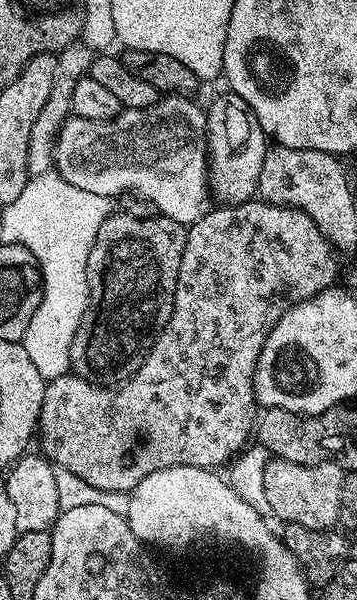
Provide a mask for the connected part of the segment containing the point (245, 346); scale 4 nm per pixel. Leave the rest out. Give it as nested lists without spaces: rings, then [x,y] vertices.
[[[260,200],[221,204],[216,208],[218,210],[210,209],[198,222],[192,223],[188,227],[183,256],[179,264],[179,280],[175,288],[171,320],[155,340],[151,352],[143,360],[141,367],[126,382],[116,386],[102,386],[96,382],[88,382],[87,379],[72,372],[46,381],[43,392],[43,408],[39,412],[37,421],[39,442],[41,438],[42,446],[40,449],[43,451],[44,457],[48,458],[54,466],[62,466],[67,468],[67,472],[75,472],[75,476],[79,476],[79,480],[87,480],[87,484],[91,484],[91,488],[123,494],[133,491],[147,476],[151,476],[151,472],[159,472],[163,468],[175,468],[176,466],[221,468],[217,466],[223,465],[222,467],[224,467],[230,460],[236,459],[237,455],[246,449],[247,443],[250,441],[248,438],[251,438],[255,430],[255,419],[259,413],[257,397],[253,391],[255,364],[259,360],[259,352],[263,348],[271,328],[275,328],[275,324],[288,312],[291,306],[329,289],[338,281],[338,251],[325,239],[323,232],[319,232],[315,220],[311,220],[311,216],[307,216],[307,212],[296,210],[290,206],[276,206]]]

